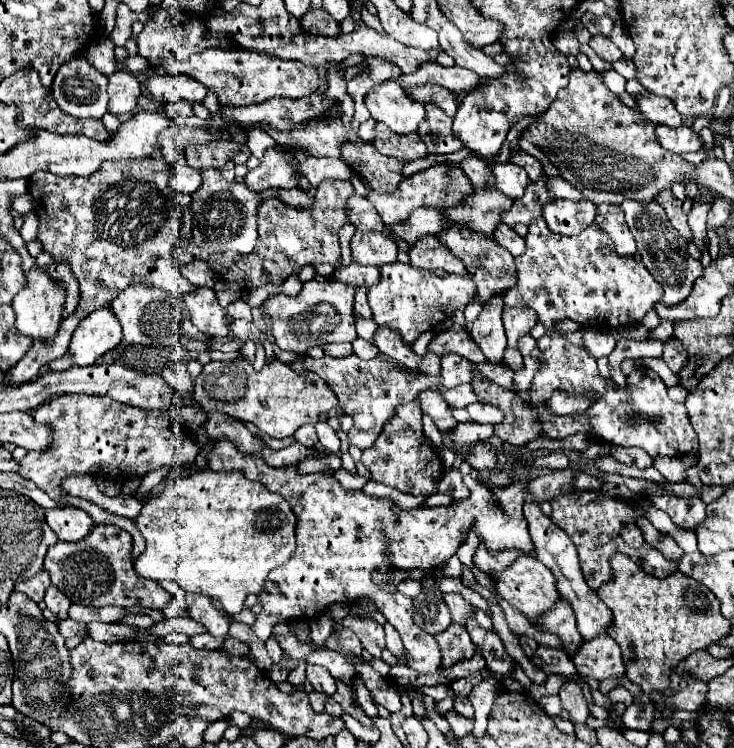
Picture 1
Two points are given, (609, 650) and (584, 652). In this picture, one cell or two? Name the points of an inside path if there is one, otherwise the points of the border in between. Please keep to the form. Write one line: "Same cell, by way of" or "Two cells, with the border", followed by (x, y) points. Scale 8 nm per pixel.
Same cell, by way of (605, 645)

